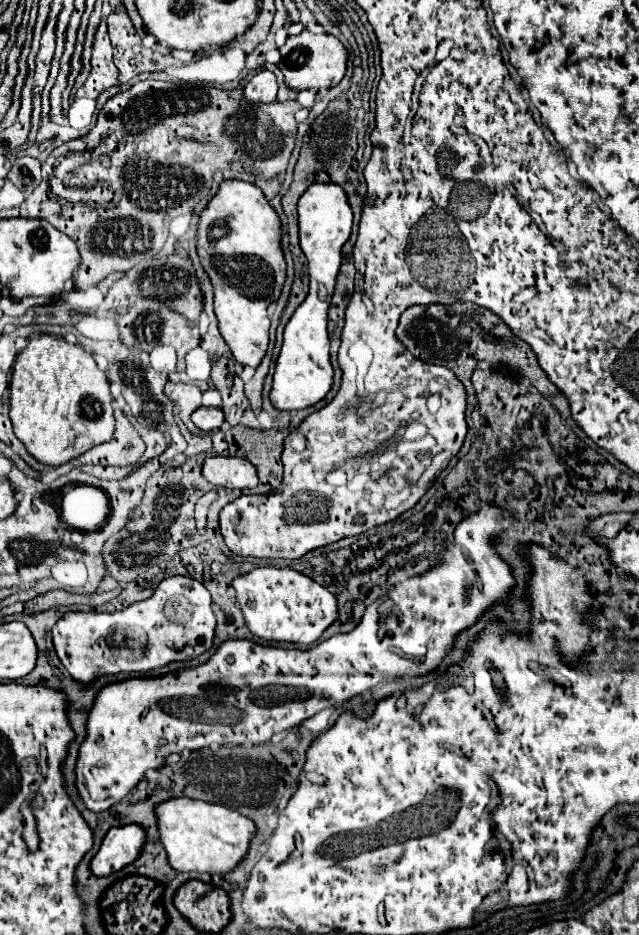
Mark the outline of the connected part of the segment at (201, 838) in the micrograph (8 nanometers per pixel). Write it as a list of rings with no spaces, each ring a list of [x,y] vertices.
[[[170,798],[154,806],[156,828],[160,842],[168,854],[168,864],[178,872],[230,872],[248,852],[248,844],[254,836],[254,822],[236,810],[222,804],[210,804],[194,798]]]

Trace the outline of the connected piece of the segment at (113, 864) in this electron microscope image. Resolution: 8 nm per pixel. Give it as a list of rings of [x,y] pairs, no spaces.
[[[134,824],[110,828],[102,838],[102,844],[94,858],[90,860],[90,872],[94,876],[110,876],[110,872],[122,870],[126,864],[134,862],[138,848],[144,844],[144,832],[134,828]]]

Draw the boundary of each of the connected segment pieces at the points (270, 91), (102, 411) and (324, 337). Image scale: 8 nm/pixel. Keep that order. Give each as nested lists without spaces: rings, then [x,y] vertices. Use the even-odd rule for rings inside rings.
[[[260,70],[256,72],[250,82],[244,86],[244,96],[248,102],[254,104],[266,104],[276,100],[276,92],[278,92],[278,82],[276,76],[268,70]]]
[[[34,334],[28,338],[28,346],[18,354],[12,366],[10,382],[10,418],[14,434],[26,446],[26,450],[42,464],[60,466],[84,454],[114,434],[112,416],[112,396],[106,374],[96,366],[90,352],[78,344],[68,344],[64,338],[54,338],[50,334]]]
[[[332,182],[312,184],[298,200],[298,234],[300,248],[308,260],[308,294],[296,308],[284,328],[282,350],[276,360],[272,378],[270,402],[278,410],[302,410],[320,402],[332,388],[334,370],[330,364],[330,340],[326,332],[328,306],[334,292],[334,282],[342,262],[342,246],[350,238],[352,210],[346,200],[346,192]]]

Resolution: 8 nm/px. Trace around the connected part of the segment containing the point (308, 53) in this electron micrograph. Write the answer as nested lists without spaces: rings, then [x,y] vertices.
[[[302,30],[298,36],[290,36],[286,44],[280,48],[282,60],[278,64],[280,72],[284,74],[284,82],[290,90],[322,90],[336,86],[346,72],[346,60],[348,52],[342,46],[342,42],[330,34],[312,34],[308,30]]]

